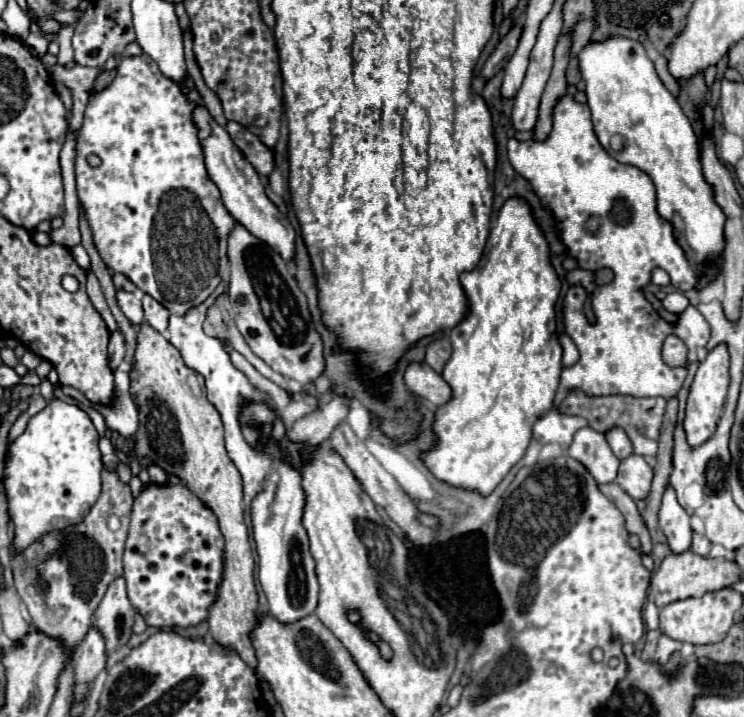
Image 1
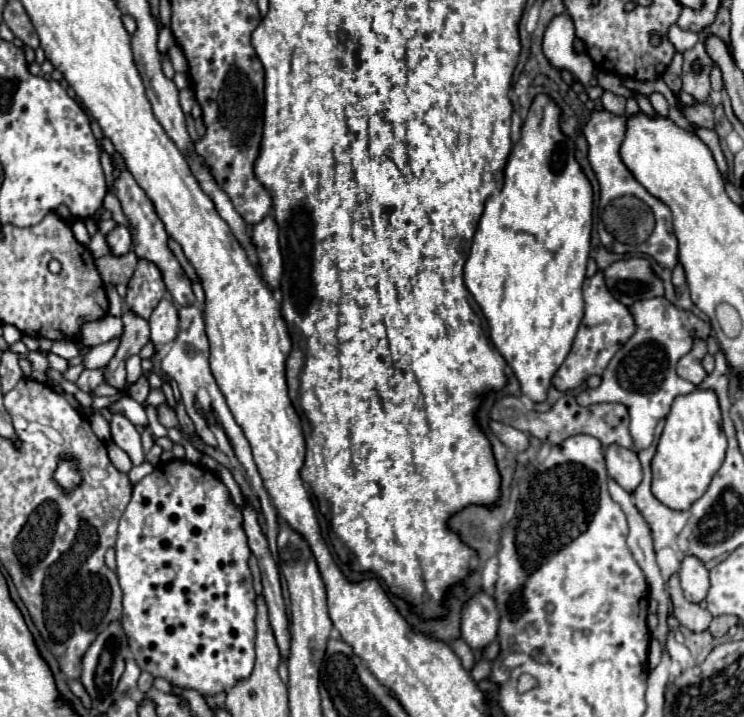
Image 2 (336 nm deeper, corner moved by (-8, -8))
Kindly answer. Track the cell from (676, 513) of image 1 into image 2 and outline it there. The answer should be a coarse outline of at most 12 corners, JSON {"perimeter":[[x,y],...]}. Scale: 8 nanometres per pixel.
{"perimeter":[[698,558],[682,560],[680,578],[686,600],[702,602],[710,580]]}

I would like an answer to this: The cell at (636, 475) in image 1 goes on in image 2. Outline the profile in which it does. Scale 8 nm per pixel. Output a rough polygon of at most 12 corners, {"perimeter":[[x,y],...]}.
{"perimeter":[[612,444],[604,456],[610,478],[632,492],[642,482],[634,450]]}

